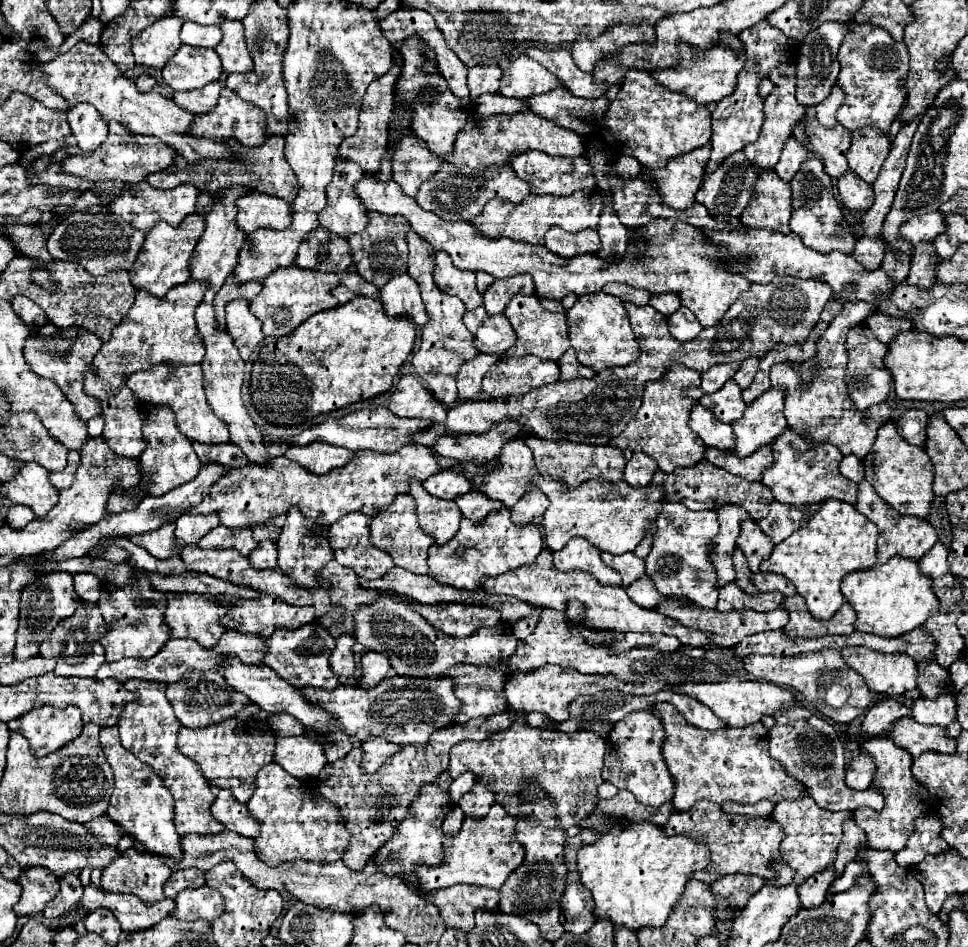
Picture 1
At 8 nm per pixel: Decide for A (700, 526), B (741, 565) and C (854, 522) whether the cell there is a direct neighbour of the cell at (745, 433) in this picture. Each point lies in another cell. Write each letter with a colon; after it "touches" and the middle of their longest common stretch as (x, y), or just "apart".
A: apart
B: apart
C: apart

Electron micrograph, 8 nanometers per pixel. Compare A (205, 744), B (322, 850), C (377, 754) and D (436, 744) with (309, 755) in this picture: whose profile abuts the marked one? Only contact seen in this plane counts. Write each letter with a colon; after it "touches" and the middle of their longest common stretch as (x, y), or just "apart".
A: touches (274, 751)
B: touches (293, 775)
C: apart
D: touches (320, 770)

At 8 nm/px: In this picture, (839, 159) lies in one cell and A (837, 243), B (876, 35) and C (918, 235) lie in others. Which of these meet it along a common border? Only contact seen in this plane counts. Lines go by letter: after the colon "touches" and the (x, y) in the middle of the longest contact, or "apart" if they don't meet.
A: touches (822, 164)
B: touches (845, 127)
C: apart

